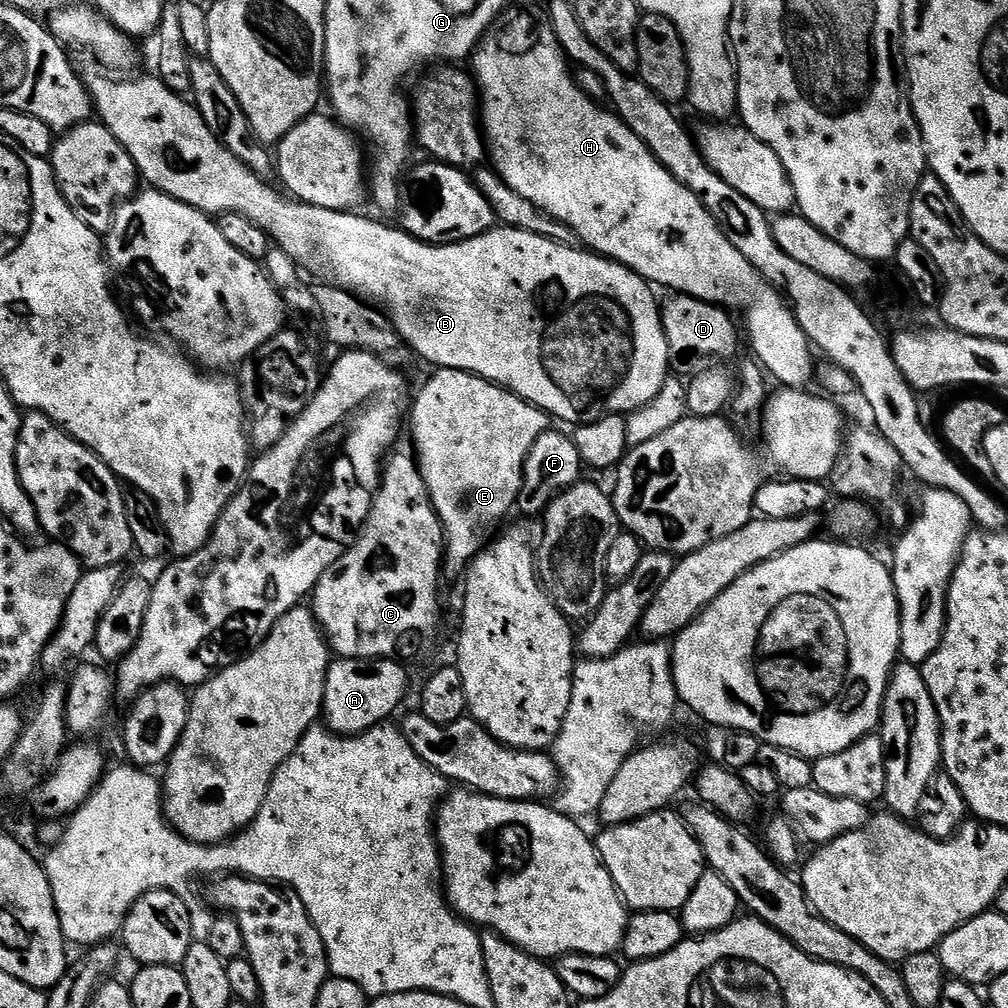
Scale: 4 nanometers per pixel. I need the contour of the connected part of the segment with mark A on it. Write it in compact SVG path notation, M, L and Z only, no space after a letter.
M336 658L328 665L322 720L337 736L361 736L366 730L387 721L408 692L408 672L403 663L392 658L349 660Z

